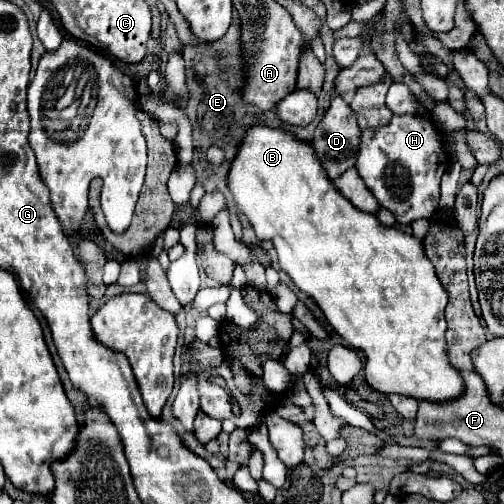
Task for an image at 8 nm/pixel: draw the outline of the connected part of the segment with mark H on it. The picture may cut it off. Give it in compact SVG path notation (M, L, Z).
M394 116L388 126L382 126L378 130L362 130L362 142L358 150L358 160L356 160L356 170L370 188L370 192L376 196L376 200L394 212L396 220L402 224L410 224L412 220L418 218L428 218L432 212L438 208L440 200L440 178L450 166L450 154L442 148L440 134L434 128L430 118L422 116Z

